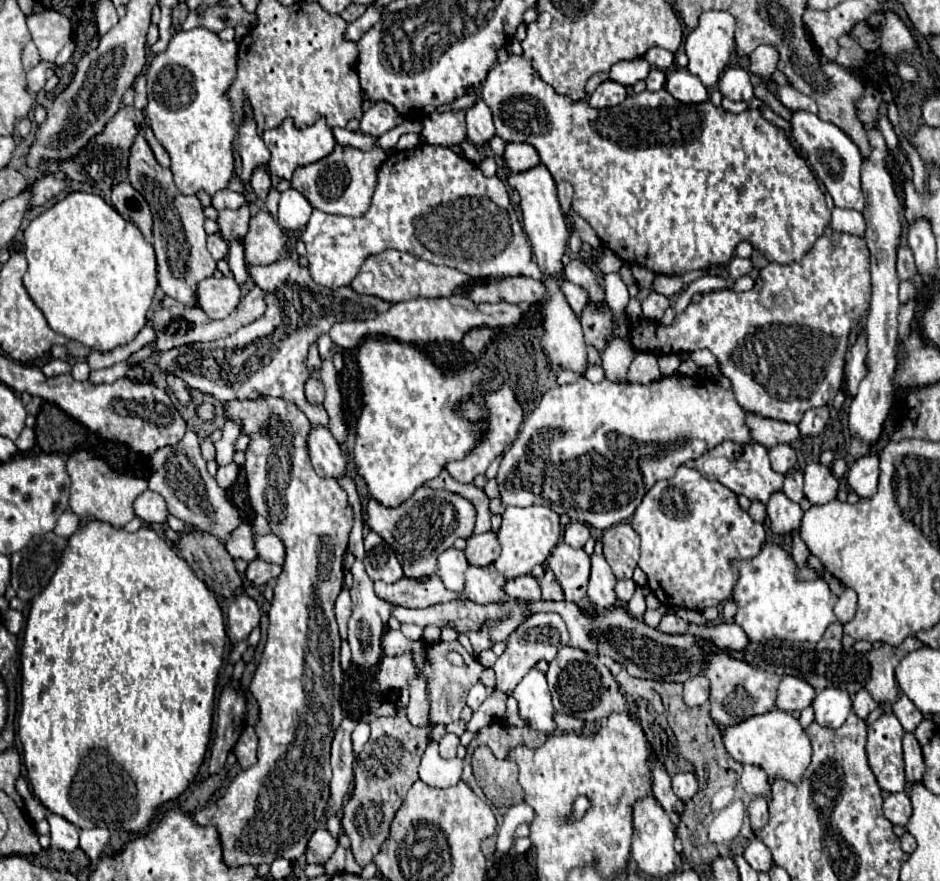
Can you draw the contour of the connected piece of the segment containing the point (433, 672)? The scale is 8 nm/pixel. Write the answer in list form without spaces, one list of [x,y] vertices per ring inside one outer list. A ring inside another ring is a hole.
[[[437,642],[431,646],[427,662],[425,662],[425,674],[427,674],[427,682],[429,682],[429,694],[431,694],[431,712],[429,712],[429,724],[449,724],[453,722],[451,714],[461,714],[463,706],[465,706],[465,696],[469,692],[469,688],[473,684],[477,684],[479,680],[483,684],[489,684],[489,688],[495,686],[495,672],[491,668],[483,668],[475,658],[471,658],[465,648],[459,642]],[[447,652],[459,652],[465,660],[463,666],[453,666],[447,660]]]

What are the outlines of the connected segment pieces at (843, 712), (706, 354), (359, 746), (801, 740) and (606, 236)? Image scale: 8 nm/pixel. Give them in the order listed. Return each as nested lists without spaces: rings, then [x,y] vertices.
[[[823,688],[813,700],[813,710],[817,724],[825,728],[839,728],[851,712],[849,694],[837,688]]]
[[[695,350],[691,354],[691,360],[697,364],[697,366],[713,366],[717,364],[717,358],[709,352],[709,350]]]
[[[357,722],[355,730],[353,730],[353,752],[359,754],[363,750],[363,746],[367,744],[369,740],[369,724],[367,722]]]
[[[773,708],[767,714],[751,716],[749,720],[723,728],[723,744],[731,758],[741,764],[753,764],[767,772],[769,780],[785,778],[787,782],[801,784],[801,778],[811,762],[811,742],[805,730],[801,728],[799,720],[793,718],[789,712]]]
[[[509,56],[505,62],[495,64],[481,90],[481,98],[487,102],[487,106],[493,112],[493,122],[495,122],[495,134],[503,138],[505,142],[527,142],[537,148],[541,162],[549,168],[553,174],[555,182],[571,182],[575,188],[573,196],[573,210],[591,224],[591,228],[597,232],[603,248],[611,250],[619,260],[627,264],[637,264],[645,266],[647,270],[659,274],[659,276],[683,276],[691,270],[701,270],[709,266],[719,266],[727,264],[733,258],[735,246],[741,240],[749,240],[755,248],[759,248],[769,262],[779,262],[779,264],[793,264],[803,258],[803,254],[815,244],[819,236],[823,236],[827,222],[829,222],[829,208],[825,206],[825,196],[817,184],[817,178],[813,176],[807,160],[803,154],[793,146],[789,136],[777,128],[773,122],[769,122],[759,108],[755,110],[745,110],[741,114],[733,114],[723,110],[721,106],[713,106],[709,100],[701,104],[681,104],[677,102],[665,88],[657,92],[641,92],[627,96],[625,102],[621,102],[615,108],[591,108],[589,102],[573,102],[565,94],[557,94],[547,82],[537,78],[537,72],[531,66],[531,60],[523,56]]]

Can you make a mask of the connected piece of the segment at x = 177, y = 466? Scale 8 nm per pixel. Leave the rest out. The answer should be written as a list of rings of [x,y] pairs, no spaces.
[[[189,430],[179,444],[161,448],[151,456],[153,474],[149,478],[149,488],[165,498],[169,512],[173,516],[187,522],[195,530],[201,530],[205,534],[213,532],[213,536],[225,546],[229,534],[241,524],[241,516],[239,516],[239,510],[229,502],[225,490],[221,490],[217,480],[207,472],[205,460],[203,464],[199,464],[197,460],[203,460],[199,452],[199,440],[197,440],[197,434]]]

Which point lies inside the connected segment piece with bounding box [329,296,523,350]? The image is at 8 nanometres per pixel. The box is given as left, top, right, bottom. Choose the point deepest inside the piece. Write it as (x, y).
(423, 320)

